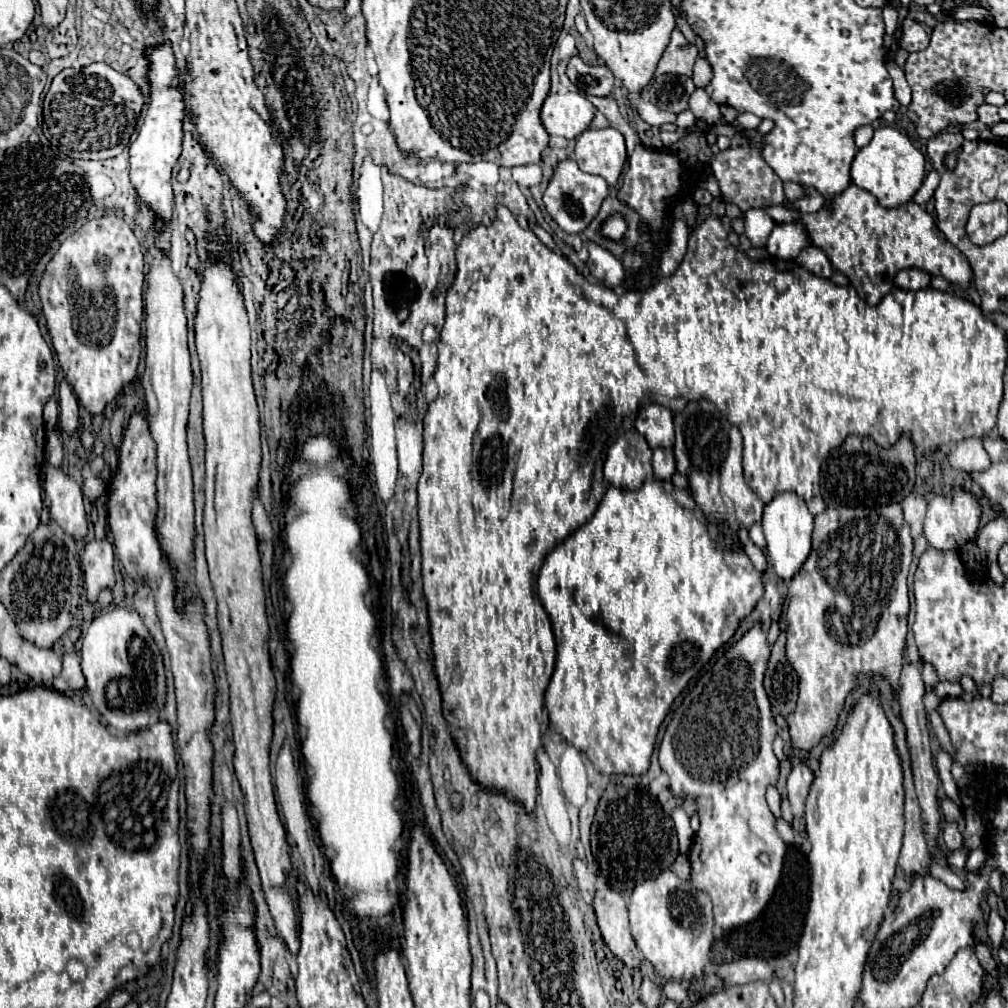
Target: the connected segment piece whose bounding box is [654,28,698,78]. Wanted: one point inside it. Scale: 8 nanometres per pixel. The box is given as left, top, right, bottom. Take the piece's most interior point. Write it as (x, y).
(679, 57)

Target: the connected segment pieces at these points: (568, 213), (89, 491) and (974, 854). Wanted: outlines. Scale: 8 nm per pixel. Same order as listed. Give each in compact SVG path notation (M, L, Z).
M564 160L556 168L556 172L544 192L544 204L546 204L548 214L558 222L558 226L564 232L580 234L594 220L594 216L598 214L600 204L606 196L608 196L608 184L602 176L586 174L578 168L578 164L574 160Z
M84 464L84 468L82 468L82 482L84 482L82 492L90 502L96 502L102 496L102 492L106 490L104 482L90 472L90 464Z
M984 847L972 850L966 862L966 869L969 871L978 872L987 860L987 856L987 850Z

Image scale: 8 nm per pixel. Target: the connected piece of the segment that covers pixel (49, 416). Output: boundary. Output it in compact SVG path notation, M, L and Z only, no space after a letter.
M52 396L46 406L44 406L44 422L46 422L46 430L54 430L58 424L58 398Z

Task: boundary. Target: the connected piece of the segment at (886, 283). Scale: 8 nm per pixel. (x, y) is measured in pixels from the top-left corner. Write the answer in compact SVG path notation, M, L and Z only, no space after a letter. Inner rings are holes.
M848 186L832 200L830 210L822 208L816 214L802 214L796 220L806 226L812 244L826 252L834 270L846 274L850 284L858 290L858 296L870 306L876 306L880 298L892 290L896 272L904 268L942 274L944 280L960 284L962 288L972 284L968 258L946 240L932 216L914 202L906 202L896 208L882 208L866 190ZM858 256L860 262L856 262Z

